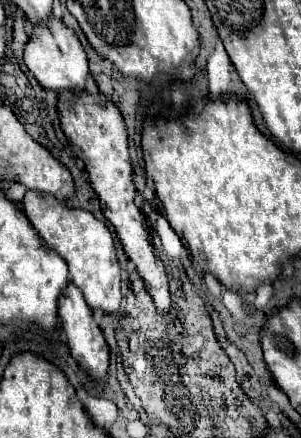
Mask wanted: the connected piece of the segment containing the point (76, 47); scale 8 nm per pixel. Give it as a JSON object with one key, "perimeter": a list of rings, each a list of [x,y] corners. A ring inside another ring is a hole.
{"perimeter":[[[50,16],[42,28],[32,28],[32,36],[28,44],[24,46],[24,64],[28,70],[36,76],[42,88],[62,92],[62,90],[74,90],[82,92],[86,86],[88,76],[88,58],[86,52],[74,34],[72,28],[68,28],[62,20]]]}

